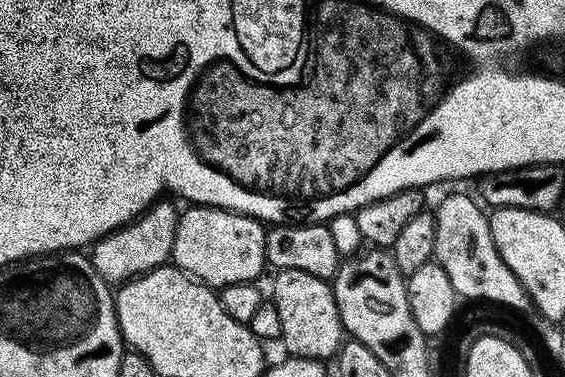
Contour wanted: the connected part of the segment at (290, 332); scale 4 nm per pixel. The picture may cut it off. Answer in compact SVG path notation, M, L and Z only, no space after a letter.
M279 270L274 275L273 302L281 318L281 344L288 348L290 355L330 361L345 339L332 285L321 278L313 278L313 274L305 274L305 270Z

